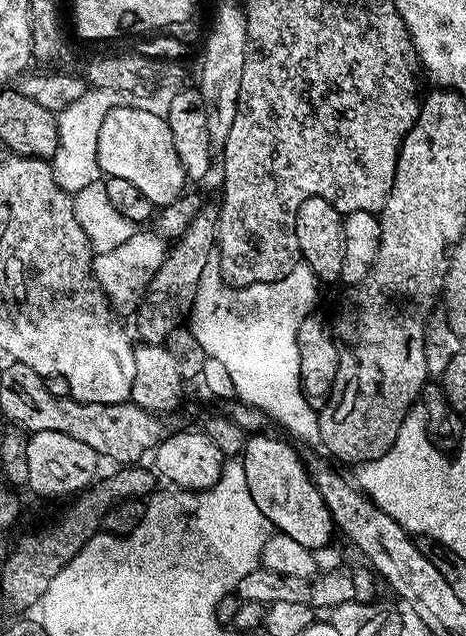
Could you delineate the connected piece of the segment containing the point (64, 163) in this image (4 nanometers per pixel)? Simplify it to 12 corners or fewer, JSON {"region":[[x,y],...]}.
{"region":[[89,88],[58,113],[53,179],[75,195],[102,177],[99,131],[131,91]]}

